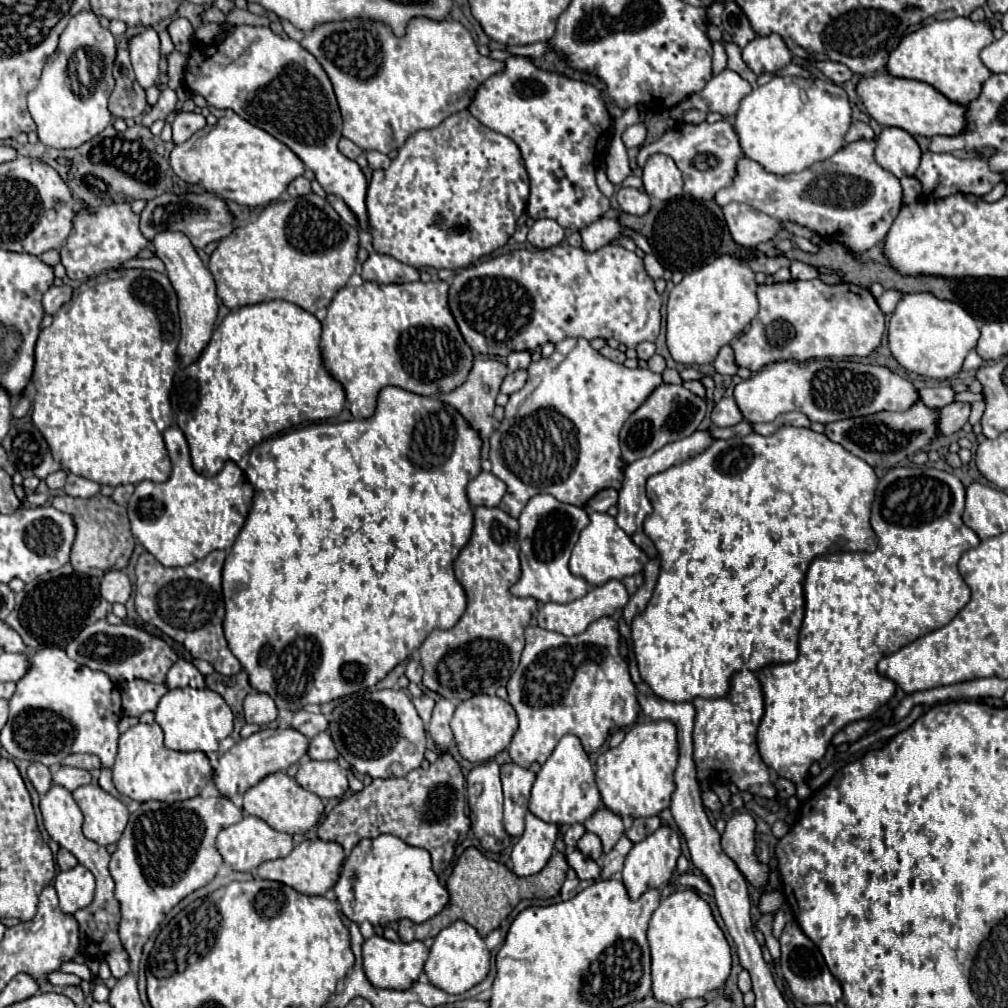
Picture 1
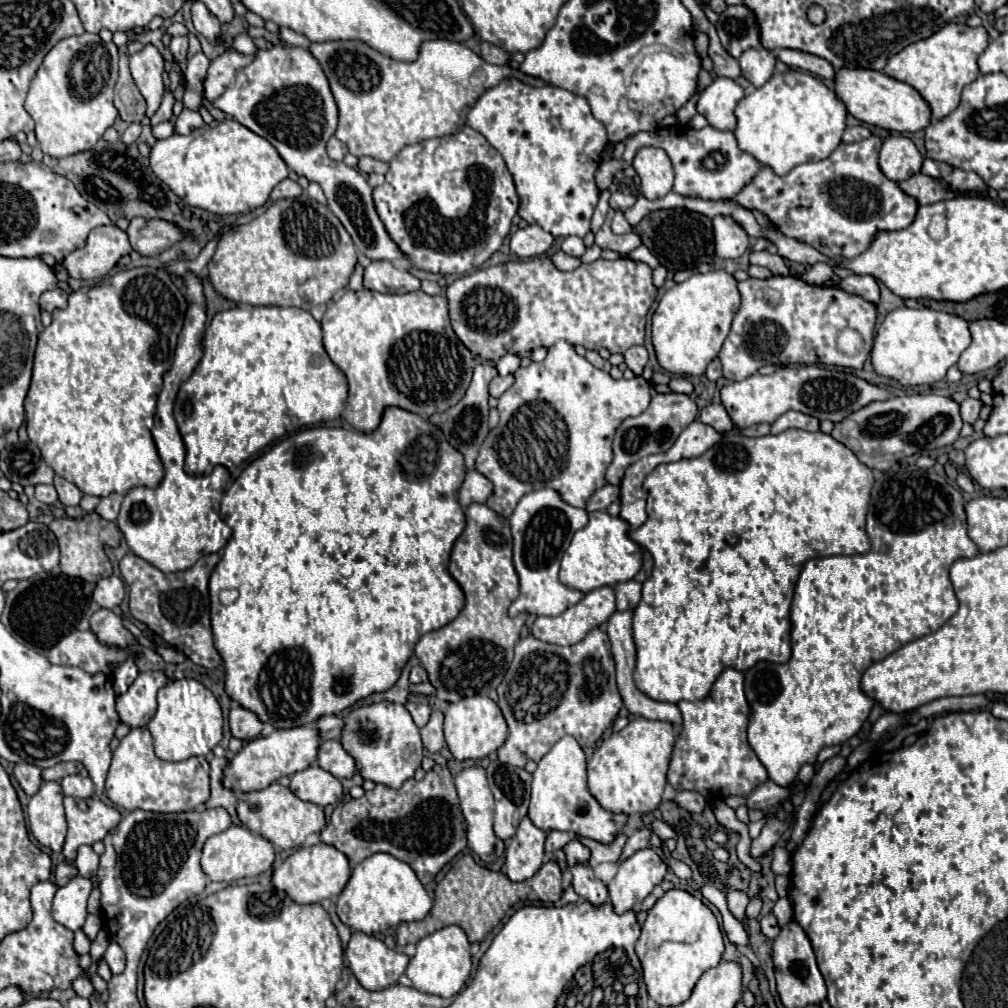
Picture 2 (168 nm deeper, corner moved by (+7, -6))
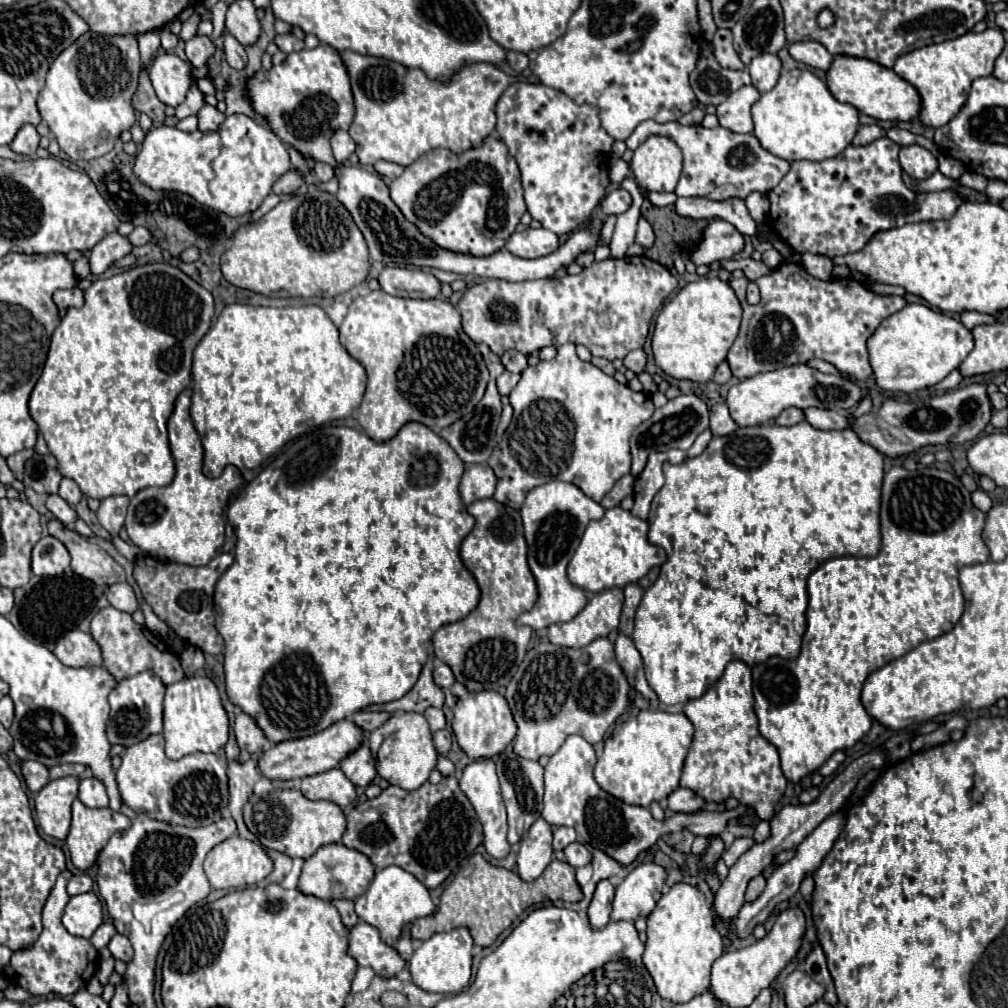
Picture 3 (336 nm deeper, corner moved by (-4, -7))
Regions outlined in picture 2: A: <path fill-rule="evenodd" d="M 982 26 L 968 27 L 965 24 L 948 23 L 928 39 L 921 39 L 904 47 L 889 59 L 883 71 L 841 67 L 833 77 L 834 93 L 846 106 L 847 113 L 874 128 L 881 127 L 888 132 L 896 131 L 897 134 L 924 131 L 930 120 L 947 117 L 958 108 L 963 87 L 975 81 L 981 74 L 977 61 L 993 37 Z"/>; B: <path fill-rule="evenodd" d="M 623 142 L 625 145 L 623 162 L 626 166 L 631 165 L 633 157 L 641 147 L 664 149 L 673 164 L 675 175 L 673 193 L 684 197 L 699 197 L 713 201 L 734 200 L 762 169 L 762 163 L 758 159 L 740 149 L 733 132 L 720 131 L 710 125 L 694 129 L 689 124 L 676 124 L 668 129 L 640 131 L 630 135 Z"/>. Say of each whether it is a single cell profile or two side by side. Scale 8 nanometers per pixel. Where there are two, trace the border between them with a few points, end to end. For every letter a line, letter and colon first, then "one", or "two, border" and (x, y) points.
A: two, border (882, 71), (893, 78), (909, 84), (928, 105), (932, 118)
B: one

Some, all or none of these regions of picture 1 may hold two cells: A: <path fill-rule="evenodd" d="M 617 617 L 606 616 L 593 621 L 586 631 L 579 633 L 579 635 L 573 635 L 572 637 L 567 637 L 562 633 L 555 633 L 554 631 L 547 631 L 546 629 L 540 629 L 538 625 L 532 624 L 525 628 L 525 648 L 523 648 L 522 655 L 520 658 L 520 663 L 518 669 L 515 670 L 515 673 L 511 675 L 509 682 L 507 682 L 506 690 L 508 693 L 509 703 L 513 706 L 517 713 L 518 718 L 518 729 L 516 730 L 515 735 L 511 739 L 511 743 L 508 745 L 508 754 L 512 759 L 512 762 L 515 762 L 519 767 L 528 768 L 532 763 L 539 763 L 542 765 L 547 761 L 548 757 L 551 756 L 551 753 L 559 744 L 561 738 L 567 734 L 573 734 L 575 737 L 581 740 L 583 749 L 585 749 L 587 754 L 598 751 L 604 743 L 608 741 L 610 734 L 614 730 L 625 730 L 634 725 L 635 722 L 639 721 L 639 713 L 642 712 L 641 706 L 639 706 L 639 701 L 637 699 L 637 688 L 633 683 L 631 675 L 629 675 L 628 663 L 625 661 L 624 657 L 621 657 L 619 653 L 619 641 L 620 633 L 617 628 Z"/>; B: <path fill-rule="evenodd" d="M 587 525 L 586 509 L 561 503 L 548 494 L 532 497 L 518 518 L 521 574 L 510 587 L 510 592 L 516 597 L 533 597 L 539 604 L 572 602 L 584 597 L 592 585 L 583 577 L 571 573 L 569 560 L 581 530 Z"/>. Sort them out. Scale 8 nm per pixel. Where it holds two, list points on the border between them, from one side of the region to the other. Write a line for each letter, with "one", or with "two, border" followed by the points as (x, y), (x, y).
A: one
B: one

